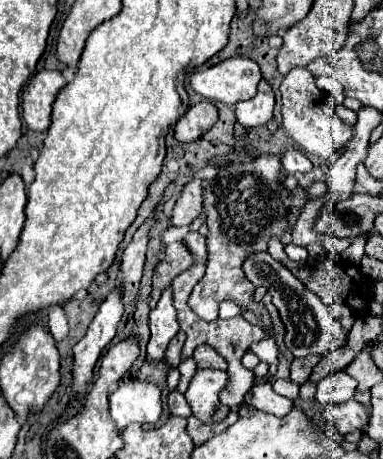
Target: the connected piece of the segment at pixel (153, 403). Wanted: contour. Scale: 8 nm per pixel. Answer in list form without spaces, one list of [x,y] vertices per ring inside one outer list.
[[[123,379],[109,397],[109,409],[119,431],[129,423],[157,423],[161,415],[161,389],[149,381]]]

